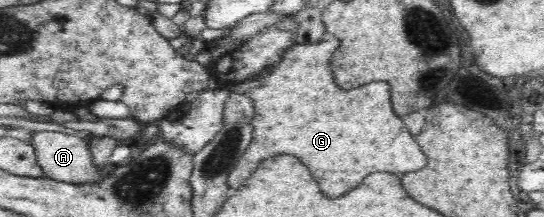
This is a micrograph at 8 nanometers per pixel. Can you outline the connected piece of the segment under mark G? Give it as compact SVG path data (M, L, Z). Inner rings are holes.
M325 37L318 44L298 44L294 42L282 54L282 60L268 72L248 78L244 82L232 84L228 90L246 95L254 101L254 140L244 152L236 167L228 176L230 189L242 186L248 177L258 169L258 166L272 156L278 154L292 154L302 160L314 180L320 184L320 190L326 196L344 196L352 188L358 188L362 180L372 172L392 172L392 174L406 174L416 172L426 166L426 156L420 150L414 136L408 132L406 124L394 114L390 104L390 86L386 82L370 82L360 88L342 90L336 86L330 62L332 53L339 47L340 41L336 37Z

